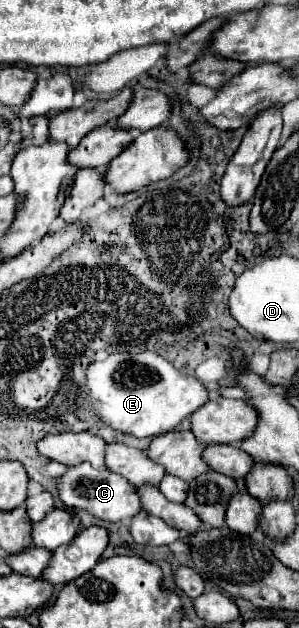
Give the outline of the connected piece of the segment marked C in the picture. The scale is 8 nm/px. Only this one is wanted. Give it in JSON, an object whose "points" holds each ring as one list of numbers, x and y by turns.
{"points":[[91,464,67,466,67,472,57,478,57,494,67,510,85,510,105,522,129,520,141,510,141,502,133,484,115,472,91,468]]}

